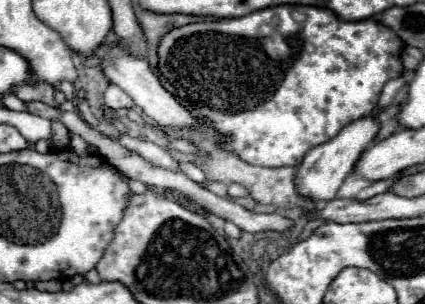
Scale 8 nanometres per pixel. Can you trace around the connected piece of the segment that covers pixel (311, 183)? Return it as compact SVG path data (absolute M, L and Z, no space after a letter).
M372 112L352 124L348 124L344 130L340 130L338 136L328 140L326 144L320 144L312 148L306 158L302 160L298 172L296 172L296 186L302 196L312 198L314 202L326 202L332 200L340 188L340 184L346 180L346 176L354 170L356 162L360 160L360 154L372 144L380 130L380 114Z

